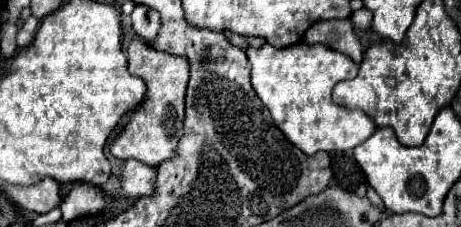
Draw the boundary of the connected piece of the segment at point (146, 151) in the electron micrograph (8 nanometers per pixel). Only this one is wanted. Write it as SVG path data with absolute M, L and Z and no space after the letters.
M135 39L129 45L129 73L141 77L147 83L147 99L145 103L131 115L129 125L121 131L121 135L111 145L111 155L127 161L135 159L145 165L157 167L161 161L175 157L177 143L183 133L183 117L185 117L185 89L189 81L189 61L185 57L175 57L163 51L149 47L147 43Z

